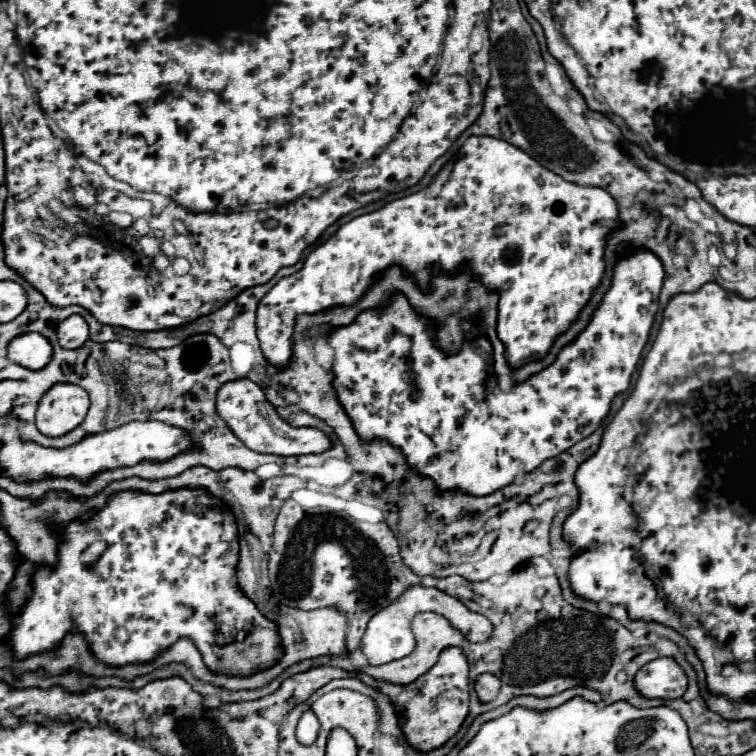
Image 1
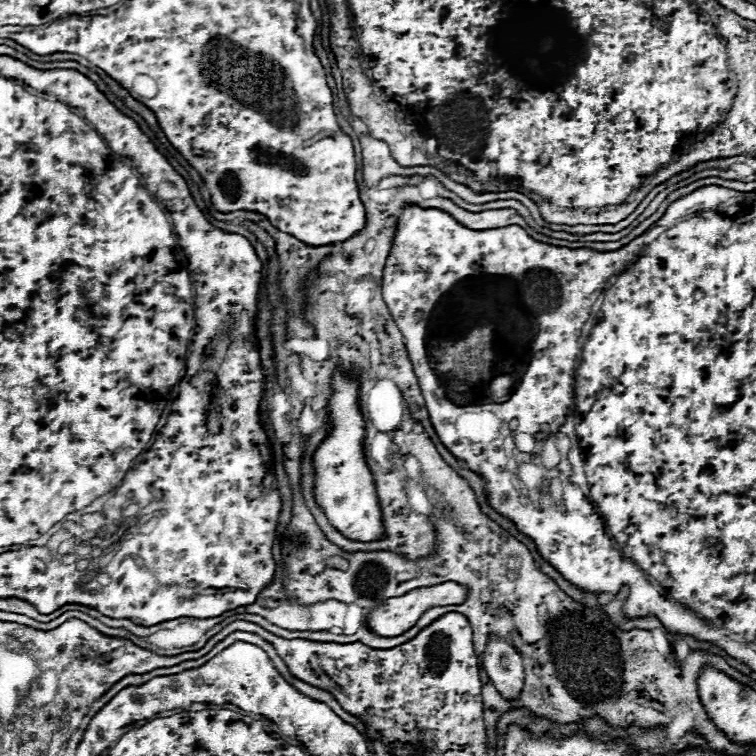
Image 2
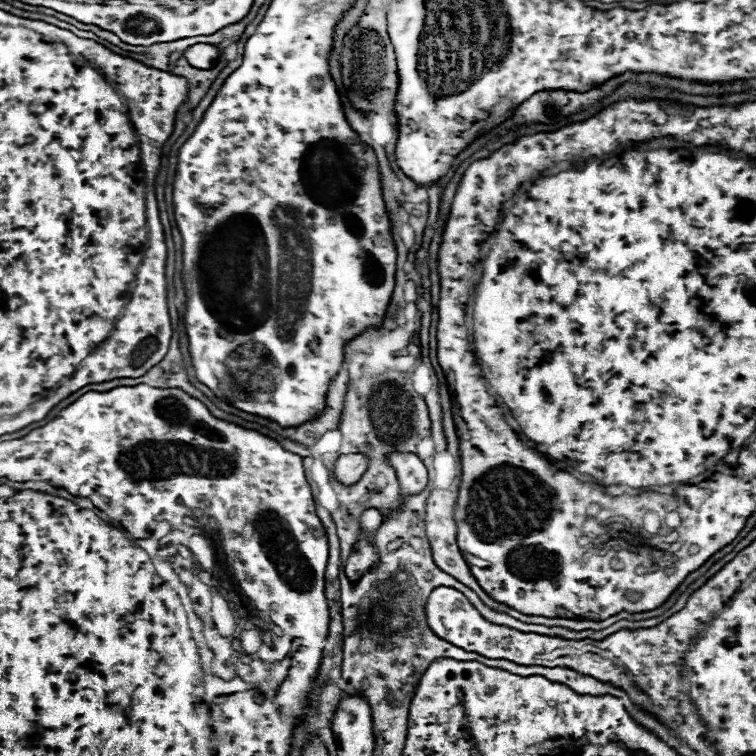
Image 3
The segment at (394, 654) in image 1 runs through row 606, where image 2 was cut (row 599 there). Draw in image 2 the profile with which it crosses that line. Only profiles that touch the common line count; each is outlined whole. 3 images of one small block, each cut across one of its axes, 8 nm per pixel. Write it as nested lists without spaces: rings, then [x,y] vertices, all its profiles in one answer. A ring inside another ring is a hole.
[[[444,582],[444,584],[438,584],[438,586],[430,586],[430,588],[418,588],[418,590],[412,590],[412,592],[404,594],[404,596],[382,600],[368,614],[368,628],[374,634],[384,636],[384,638],[400,636],[406,630],[410,630],[418,622],[422,612],[426,612],[428,608],[438,606],[438,604],[462,604],[462,600],[466,600],[466,598],[468,598],[468,588],[464,584],[458,584],[458,582]]]

